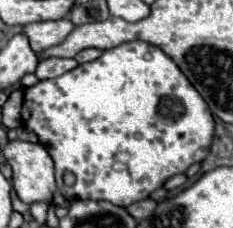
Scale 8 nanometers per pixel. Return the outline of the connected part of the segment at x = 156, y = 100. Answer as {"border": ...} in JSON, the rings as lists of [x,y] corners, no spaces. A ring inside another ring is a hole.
{"border":[[[130,41],[108,49],[92,63],[78,65],[56,79],[38,81],[26,89],[22,123],[40,137],[40,143],[50,145],[48,153],[56,165],[56,183],[66,199],[104,199],[118,207],[146,199],[168,177],[200,163],[208,155],[214,135],[214,117],[206,101],[162,49],[144,41]],[[64,171],[76,175],[72,187],[64,185]]]}

